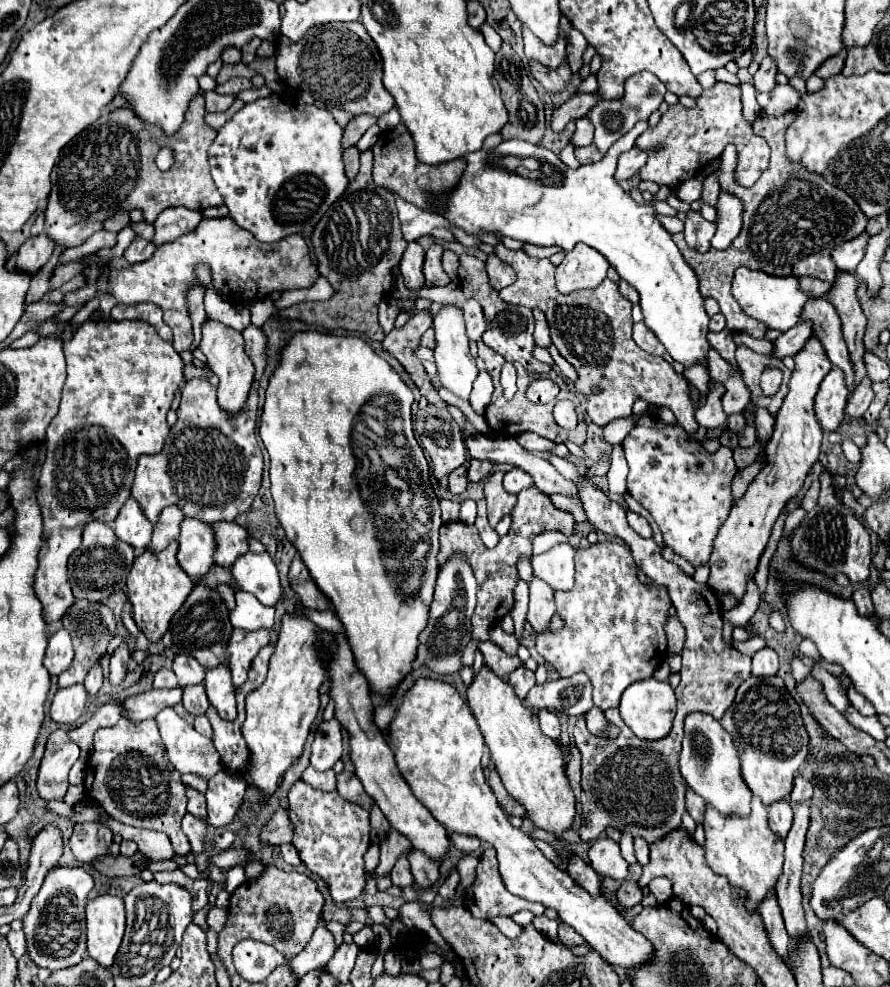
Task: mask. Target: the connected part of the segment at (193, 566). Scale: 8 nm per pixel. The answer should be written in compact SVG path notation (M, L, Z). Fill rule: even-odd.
M184 518L178 536L178 564L190 578L202 578L214 564L216 540L210 524Z

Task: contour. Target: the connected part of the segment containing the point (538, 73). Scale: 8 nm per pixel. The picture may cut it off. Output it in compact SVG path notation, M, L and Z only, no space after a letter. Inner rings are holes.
M530 62L530 70L534 78L550 92L560 92L570 82L570 68L566 62L562 62L556 70L548 70L548 66L542 66L540 62Z

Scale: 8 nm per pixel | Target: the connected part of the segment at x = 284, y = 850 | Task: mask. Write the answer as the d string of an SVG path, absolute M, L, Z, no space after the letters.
M284 844L284 846L280 846L280 856L282 856L282 860L284 860L286 864L290 864L290 866L294 866L294 868L302 864L300 858L298 858L296 848L294 848L292 844Z

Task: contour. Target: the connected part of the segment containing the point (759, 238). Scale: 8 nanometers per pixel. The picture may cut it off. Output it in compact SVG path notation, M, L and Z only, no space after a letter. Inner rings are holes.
M786 112L780 118L764 118L758 116L754 122L754 132L762 136L770 150L770 166L758 178L758 182L750 188L744 188L734 182L734 166L736 166L736 150L734 146L726 146L720 156L718 166L718 184L722 190L736 194L744 202L744 214L748 214L748 224L742 224L738 238L726 250L714 250L700 254L684 242L682 234L674 234L674 242L678 244L684 260L698 276L700 294L714 298L720 304L720 312L726 316L728 330L742 330L754 338L764 338L766 330L762 322L748 318L744 310L734 302L730 294L734 270L740 266L748 266L752 270L762 270L772 276L816 276L820 280L834 282L838 272L834 262L830 260L830 250L852 236L860 236L866 230L868 218L862 214L856 200L850 198L844 190L824 182L820 174L812 174L804 170L804 166L796 166L786 158L786 128L794 122L794 112Z

